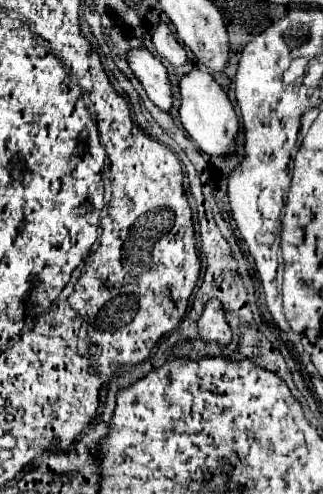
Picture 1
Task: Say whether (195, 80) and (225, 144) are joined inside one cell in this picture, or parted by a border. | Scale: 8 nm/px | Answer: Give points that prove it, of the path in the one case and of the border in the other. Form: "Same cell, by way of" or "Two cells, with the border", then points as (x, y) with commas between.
Same cell, by way of (204, 112)

